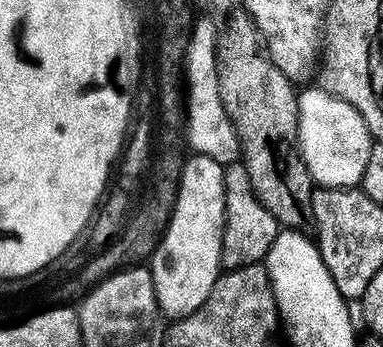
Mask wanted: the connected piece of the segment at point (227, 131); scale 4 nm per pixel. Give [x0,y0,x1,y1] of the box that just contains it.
[184,18,240,165]

